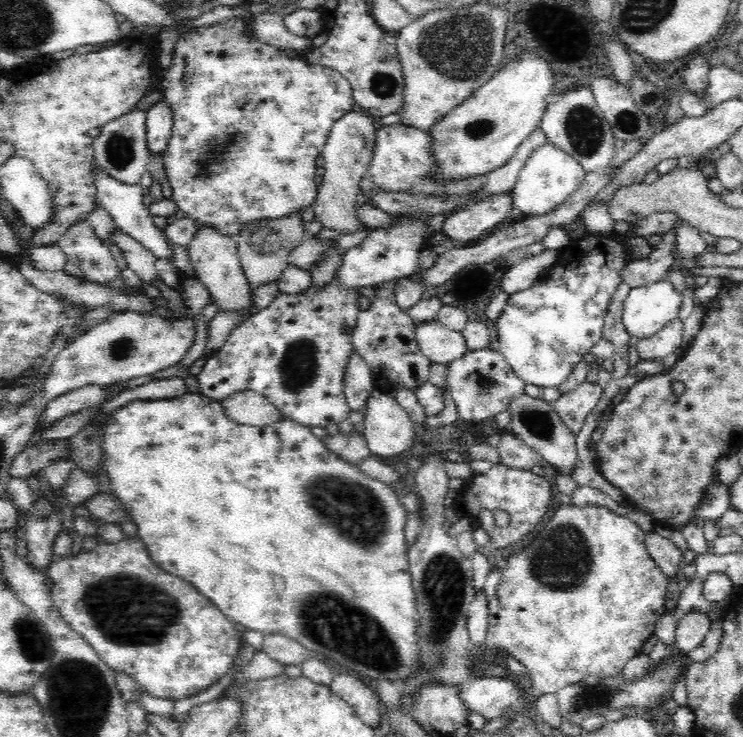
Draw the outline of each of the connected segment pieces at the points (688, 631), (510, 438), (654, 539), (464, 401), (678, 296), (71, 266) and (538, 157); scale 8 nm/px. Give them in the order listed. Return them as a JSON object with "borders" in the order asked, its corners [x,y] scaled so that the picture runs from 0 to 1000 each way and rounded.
{"borders":[[[[926,829],[908,855],[908,875],[918,887],[926,887],[946,875],[958,853],[957,841],[941,829]]],[[[684,585],[674,588],[669,612],[673,617],[673,628],[684,635],[711,638],[724,631],[724,627],[731,623],[728,616]]],[[[878,719],[868,730],[871,748],[898,784],[911,787],[917,780],[918,746],[900,731]]],[[[658,469],[633,475],[603,493],[602,520],[615,551],[616,574],[649,574],[684,556],[686,545],[705,533],[708,520],[689,502],[676,479]]],[[[899,380],[849,391],[840,407],[837,438],[852,463],[872,459],[907,431],[918,415],[918,398]]],[[[102,301],[75,330],[89,343],[87,368],[114,381],[133,384],[164,380],[153,347],[118,301]]],[[[735,193],[707,221],[697,248],[690,255],[690,277],[705,294],[735,292],[754,281],[786,251],[786,228],[767,209]]]]}

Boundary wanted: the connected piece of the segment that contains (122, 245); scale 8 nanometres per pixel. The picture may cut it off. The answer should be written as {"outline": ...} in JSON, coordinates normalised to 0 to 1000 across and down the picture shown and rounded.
{"outline":[[[159,312],[152,318],[149,326],[166,341],[170,349],[172,364],[178,365],[188,379],[205,388],[211,377],[209,355],[211,350],[195,334],[183,328],[180,323],[172,320],[166,312]]]}

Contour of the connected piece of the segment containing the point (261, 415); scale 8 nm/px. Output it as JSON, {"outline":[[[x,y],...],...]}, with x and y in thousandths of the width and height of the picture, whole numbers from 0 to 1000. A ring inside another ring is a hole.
{"outline":[[[345,531],[318,532],[296,547],[304,562],[323,575],[355,579],[381,570],[377,555]]]}

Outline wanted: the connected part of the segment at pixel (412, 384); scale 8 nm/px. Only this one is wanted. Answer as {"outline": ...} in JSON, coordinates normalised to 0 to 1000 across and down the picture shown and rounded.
{"outline":[[[525,380],[506,387],[505,404],[499,407],[495,419],[485,422],[472,460],[482,482],[498,495],[503,524],[532,537],[532,529],[538,524],[560,529],[576,518],[580,488],[564,474],[559,457],[557,433],[538,421],[533,410],[534,380]]]}

